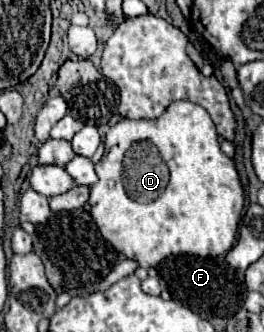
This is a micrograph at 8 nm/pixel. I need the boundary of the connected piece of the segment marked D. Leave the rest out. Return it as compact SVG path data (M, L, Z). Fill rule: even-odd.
M172 101L166 111L156 117L156 119L120 119L104 137L104 145L106 145L106 153L104 157L96 163L96 173L98 173L98 183L90 187L90 215L94 219L94 223L98 225L102 237L120 253L124 253L128 259L134 259L140 263L140 267L156 267L162 259L170 257L170 255L198 255L198 257L218 257L224 255L232 249L234 241L236 241L236 231L238 231L238 221L242 217L242 209L244 209L244 189L236 171L236 163L234 159L230 159L228 155L222 153L220 143L218 143L218 133L216 127L210 119L210 115L204 111L204 107L190 103L190 101ZM126 153L130 153L130 177L128 177L128 191L124 185L124 157Z

